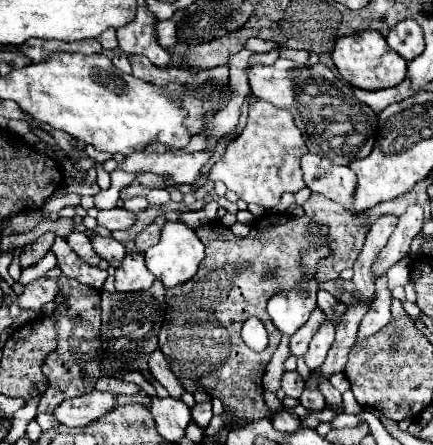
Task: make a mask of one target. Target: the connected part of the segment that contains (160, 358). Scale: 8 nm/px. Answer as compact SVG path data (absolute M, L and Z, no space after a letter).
M155 350L153 354L149 354L149 360L147 360L147 362L149 362L151 374L167 388L169 396L179 398L179 396L183 394L183 388L181 388L181 384L177 382L177 378L173 376L173 372L171 372L171 368L169 368L163 352L161 352L161 350Z

